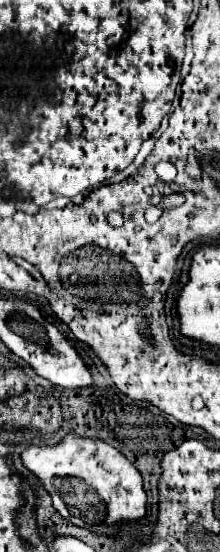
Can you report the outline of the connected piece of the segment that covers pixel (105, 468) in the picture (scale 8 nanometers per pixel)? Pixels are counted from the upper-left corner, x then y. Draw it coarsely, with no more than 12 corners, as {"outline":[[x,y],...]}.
{"outline":[[69,433],[23,465],[71,523],[101,531],[145,515],[135,465]]}

